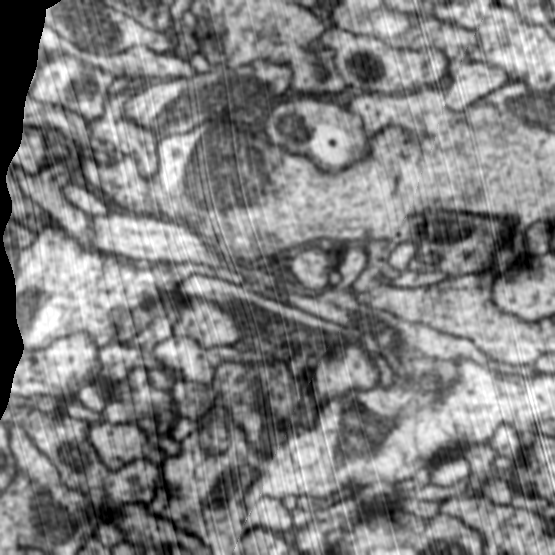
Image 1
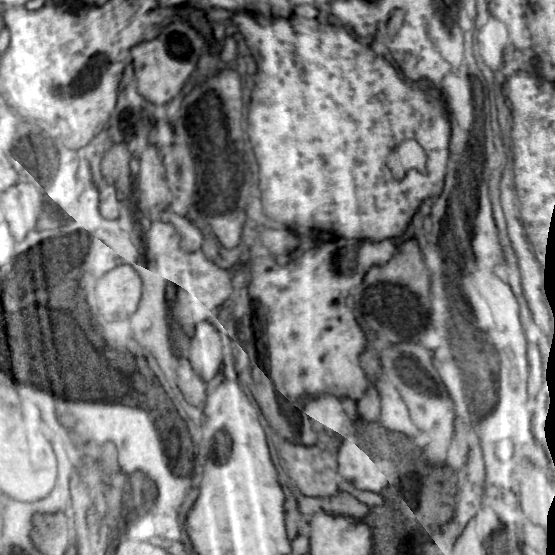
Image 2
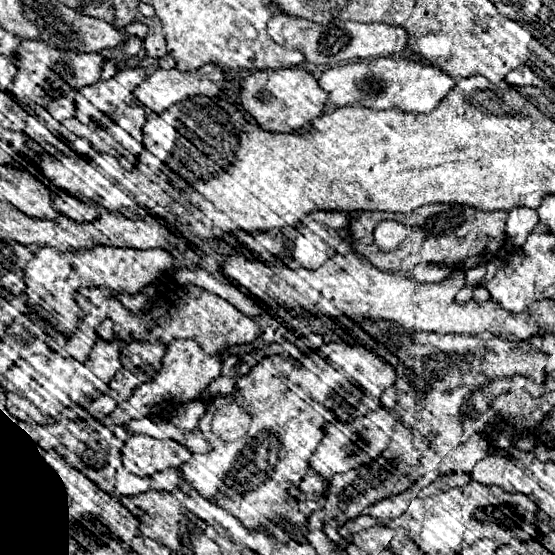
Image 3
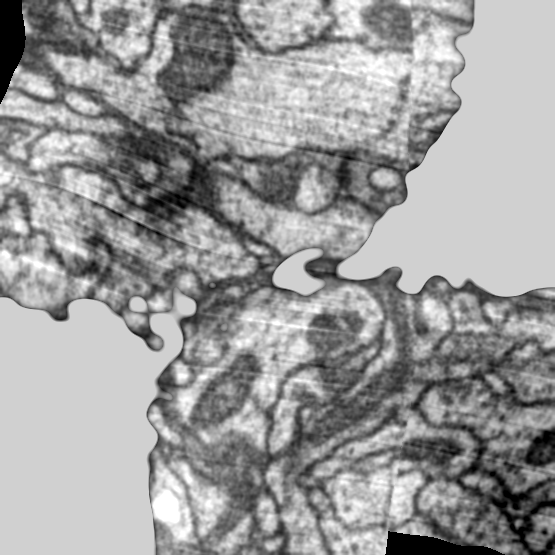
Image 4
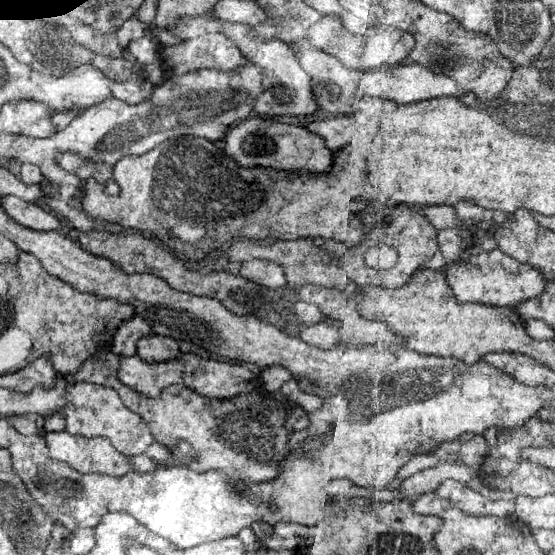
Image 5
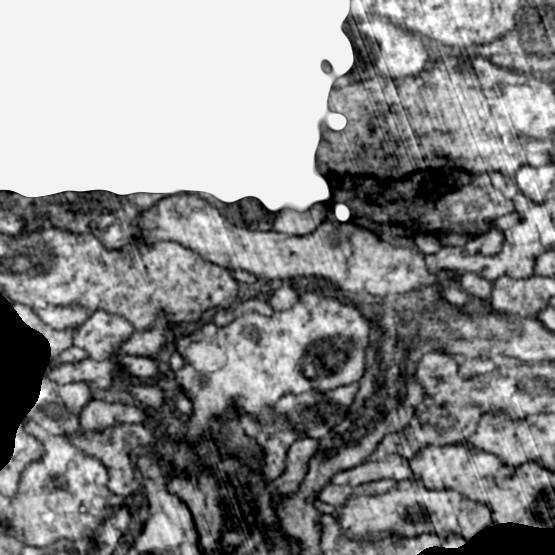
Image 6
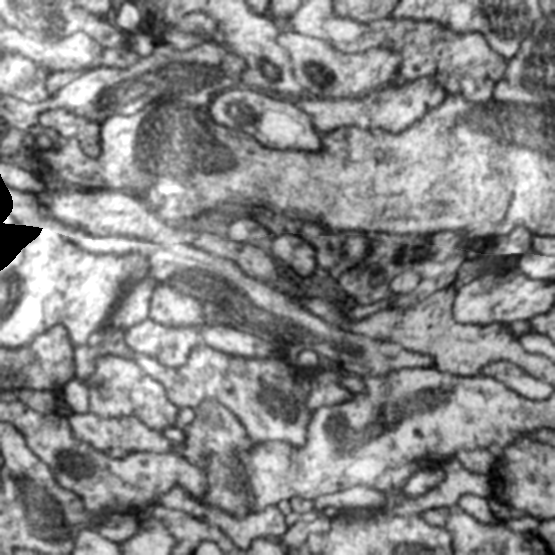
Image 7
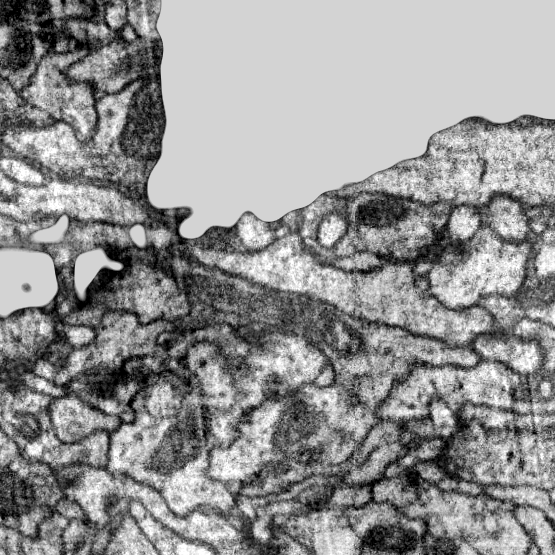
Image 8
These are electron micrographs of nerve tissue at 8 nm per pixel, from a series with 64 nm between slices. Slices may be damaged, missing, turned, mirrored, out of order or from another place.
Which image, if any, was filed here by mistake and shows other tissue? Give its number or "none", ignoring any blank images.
2

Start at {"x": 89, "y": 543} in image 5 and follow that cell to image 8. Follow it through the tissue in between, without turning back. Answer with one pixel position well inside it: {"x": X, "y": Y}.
{"x": 69, "y": 510}

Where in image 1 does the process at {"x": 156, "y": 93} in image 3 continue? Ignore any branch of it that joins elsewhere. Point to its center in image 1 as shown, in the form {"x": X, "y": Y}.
{"x": 172, "y": 107}

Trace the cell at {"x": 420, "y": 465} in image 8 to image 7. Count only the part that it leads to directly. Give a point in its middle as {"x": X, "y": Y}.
{"x": 476, "y": 507}

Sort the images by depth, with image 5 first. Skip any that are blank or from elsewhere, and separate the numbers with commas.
5, 7, 1, 8, 3, 4, 6

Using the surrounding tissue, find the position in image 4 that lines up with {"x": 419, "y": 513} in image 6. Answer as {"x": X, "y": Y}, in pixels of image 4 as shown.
{"x": 417, "y": 447}

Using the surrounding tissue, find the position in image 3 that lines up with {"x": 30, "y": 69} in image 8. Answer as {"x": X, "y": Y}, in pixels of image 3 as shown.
{"x": 74, "y": 104}

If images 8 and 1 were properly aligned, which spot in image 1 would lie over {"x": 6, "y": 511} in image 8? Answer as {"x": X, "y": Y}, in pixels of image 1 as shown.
{"x": 47, "y": 538}

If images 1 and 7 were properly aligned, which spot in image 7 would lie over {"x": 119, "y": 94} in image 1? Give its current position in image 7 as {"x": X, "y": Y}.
{"x": 63, "y": 80}

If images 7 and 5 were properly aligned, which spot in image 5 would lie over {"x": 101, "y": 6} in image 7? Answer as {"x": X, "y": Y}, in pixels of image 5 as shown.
{"x": 109, "y": 38}

